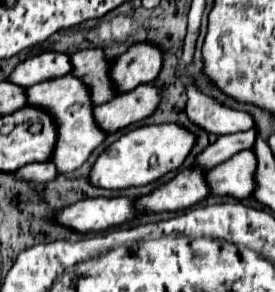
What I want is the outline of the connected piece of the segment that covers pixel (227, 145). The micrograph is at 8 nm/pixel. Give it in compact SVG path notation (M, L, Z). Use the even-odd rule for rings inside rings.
M250 129L244 133L234 133L234 135L222 135L216 139L216 143L208 145L194 159L194 167L200 167L202 171L210 171L212 167L228 161L232 155L236 155L244 149L252 149L254 139L256 139L256 129Z

